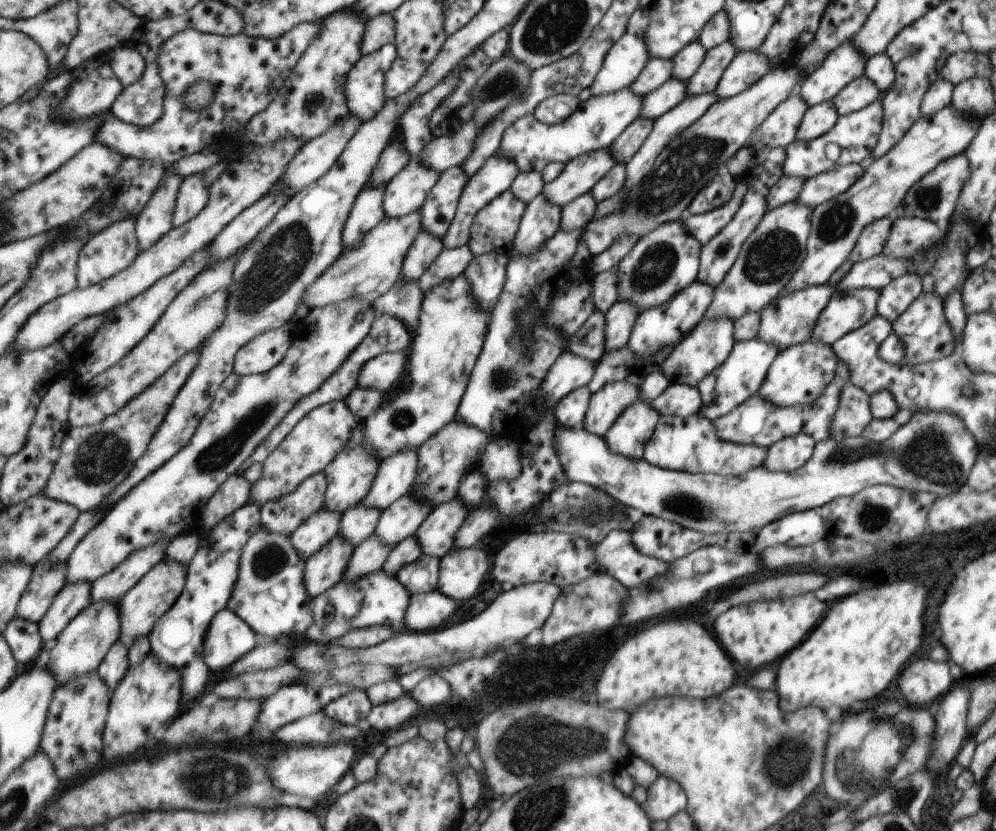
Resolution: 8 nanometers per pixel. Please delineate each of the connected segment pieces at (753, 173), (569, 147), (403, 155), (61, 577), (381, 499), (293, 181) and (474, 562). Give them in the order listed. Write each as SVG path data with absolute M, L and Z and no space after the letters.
M769 148L754 151L753 158L749 160L747 169L739 176L734 177L735 182L740 179L745 182L747 190L743 194L741 206L735 212L733 218L727 223L718 234L715 234L709 242L705 242L701 246L701 262L698 263L698 271L696 280L705 282L711 287L717 287L722 283L727 272L734 264L738 253L741 251L742 244L746 242L746 238L754 231L754 228L762 220L762 216L767 211L767 195L770 194L770 188L774 186L777 180L782 178L783 163L786 162L786 148Z
M621 89L605 95L591 96L581 101L577 110L559 124L546 125L539 122L532 114L513 120L503 130L501 144L498 147L499 156L515 162L519 172L541 172L549 162L566 164L569 160L593 152L599 148L609 148L609 145L639 116L643 96L633 94L631 90Z
M391 140L378 156L378 164L367 181L371 186L385 186L410 157L399 140Z
M48 555L34 566L34 578L18 606L19 618L40 623L66 584L67 562L51 560Z
M417 448L401 450L379 463L378 472L370 491L361 500L365 508L383 510L395 502L399 496L411 492L413 480L417 476Z
M351 112L349 116L345 116L343 120L339 120L333 128L329 128L325 134L317 136L317 138L307 142L301 152L295 156L295 160L285 168L285 174L281 176L281 180L277 182L276 186L283 192L287 194L289 198L299 195L301 190L309 187L311 184L317 182L321 179L323 175L326 175L327 172L334 167L334 164L338 162L339 157L345 152L345 148L350 143L351 136L355 134L355 131L358 130L358 126L361 124Z
M477 547L450 548L438 559L437 589L453 600L471 598L489 572L487 554Z

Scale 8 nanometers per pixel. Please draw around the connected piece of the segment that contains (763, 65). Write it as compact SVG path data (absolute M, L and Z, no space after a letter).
M757 50L738 52L730 61L729 66L723 70L719 82L715 87L717 99L735 96L749 86L753 86L763 74L767 74L772 67L767 58Z

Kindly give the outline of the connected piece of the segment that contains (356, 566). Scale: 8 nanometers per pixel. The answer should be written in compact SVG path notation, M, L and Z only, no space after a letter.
M372 533L369 538L354 547L349 566L345 570L345 578L349 582L353 582L359 576L380 570L391 549L387 544L383 544L379 538L375 538L375 534Z

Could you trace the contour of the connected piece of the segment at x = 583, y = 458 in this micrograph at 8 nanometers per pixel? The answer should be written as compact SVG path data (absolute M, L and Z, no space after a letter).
M931 410L913 412L905 424L899 426L889 439L882 440L880 443L871 442L862 436L844 437L840 441L834 441L828 436L814 446L810 459L803 463L797 471L769 472L765 468L757 467L735 476L711 473L691 474L662 469L643 459L635 462L635 460L611 454L611 450L607 448L602 437L587 432L582 426L563 428L556 421L553 434L555 434L553 436L555 456L558 456L559 464L562 464L567 480L594 486L597 490L603 490L620 505L641 510L643 515L676 522L683 528L703 532L705 535L717 534L717 532L729 535L751 531L753 528L766 526L792 512L817 510L833 499L850 497L862 491L864 487L876 484L891 485L912 493L923 491L945 496L965 485L967 474L979 452L974 437L967 432L967 428L957 416L951 416L947 412L931 412Z

